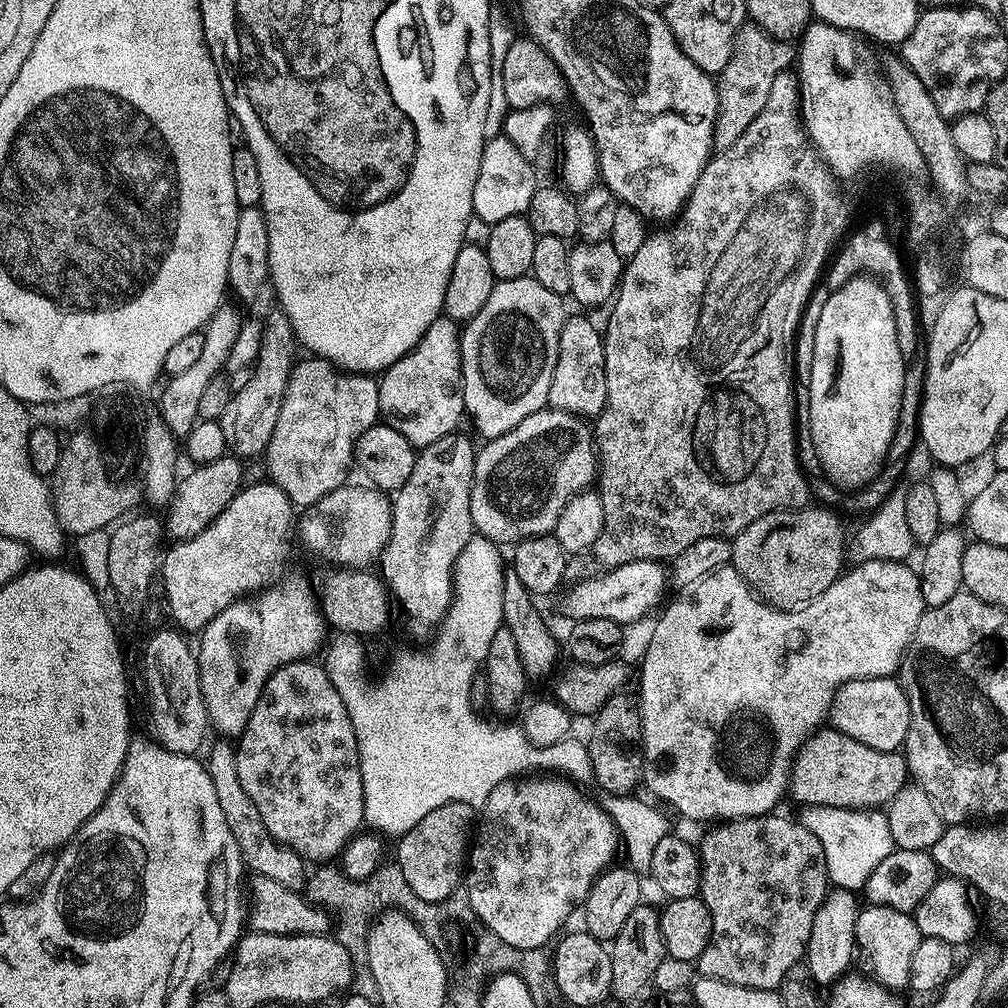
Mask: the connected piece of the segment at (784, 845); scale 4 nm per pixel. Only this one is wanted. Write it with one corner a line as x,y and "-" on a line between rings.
769,814
766,816
751,816
741,820
729,820
715,825
713,832
708,832
704,836
704,841
698,844
698,859
700,861
700,883
698,885
698,895
704,901
706,910
710,910
712,919
712,933
706,942
706,950
702,950
700,957
695,960
695,971
702,976
718,978
722,982
730,982
738,986
747,988
757,988
758,990
776,990
788,979
792,968
796,963
805,959
808,943
810,942
810,926
814,926
814,914
822,906
825,896
830,891
830,877
826,870
826,853
822,850
822,842
799,819
787,820
784,816

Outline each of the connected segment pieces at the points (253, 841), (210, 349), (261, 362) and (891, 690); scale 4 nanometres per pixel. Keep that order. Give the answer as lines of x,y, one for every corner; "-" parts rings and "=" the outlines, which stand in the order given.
218,739
212,749
209,747
206,767
210,774
210,782
214,782
214,794
218,794
218,806
222,806
222,814
226,817
226,826
230,826
230,834
240,847
240,856
245,865
253,868
256,876
265,876
282,886
293,890
305,887
306,861
303,856
290,850
290,846
281,844
274,839
270,830
266,830
266,822
262,822
262,814
258,814
258,806
250,802
250,794
242,790
242,781
238,778
238,762
236,761
236,749
227,739
=
230,304
221,306
205,325
200,359
195,361
194,365
189,370
186,370
185,373
171,377
167,381
168,384
160,396
158,415
174,438
178,440
187,439
190,430
195,426
196,421
200,417
198,407
203,391
206,390
207,383
212,381
216,375
219,375
227,367
230,350
233,349
241,323
241,316
238,316
237,312
230,307
=
281,309
274,310
263,319
262,344
259,346
259,356
249,371
248,380
235,389
229,405
219,418
229,451
241,458
259,457
267,448
274,425
278,422
289,377
298,358
298,341
288,316
=
875,676
869,680
851,680
846,682
832,699
830,713
831,727
837,728
842,734
854,738
854,742
862,742
862,746
870,746
874,750
894,752
903,749
904,739
910,730
910,702
899,679
892,676

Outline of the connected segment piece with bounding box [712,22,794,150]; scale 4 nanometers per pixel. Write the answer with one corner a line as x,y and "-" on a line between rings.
745,23
736,36
736,47
732,49
730,62
726,62
726,66
718,73
716,80
718,114
712,143
717,149
723,150
734,146
734,142
742,138
746,126
750,126
750,122
754,122
754,118
762,114
762,106
766,106
766,98
770,98
774,78
778,78
778,74
789,71
793,64
794,48
789,41
771,36
757,24

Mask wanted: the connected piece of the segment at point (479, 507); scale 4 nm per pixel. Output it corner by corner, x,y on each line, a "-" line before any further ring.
547,406
518,422
506,434
487,441
476,453
470,514
472,527
479,535
492,540
498,546
515,546
531,536
547,536
555,533
556,523
570,498
589,491
598,476
598,453
594,432
579,416
560,412

